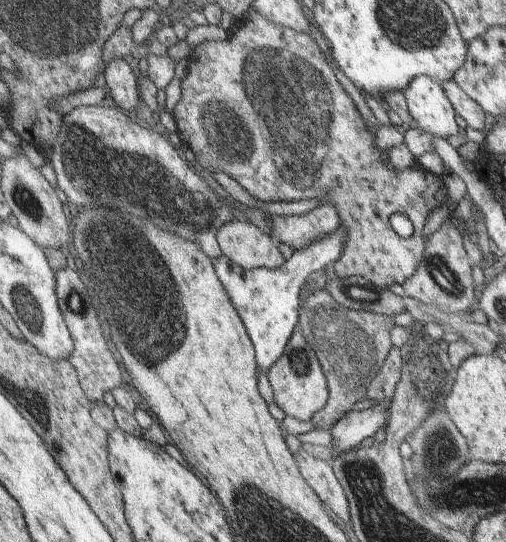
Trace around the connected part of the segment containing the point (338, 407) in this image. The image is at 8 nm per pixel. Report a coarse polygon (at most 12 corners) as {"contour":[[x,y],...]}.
{"contour":[[305,292],[302,338],[328,381],[330,430],[391,348],[393,316]]}

